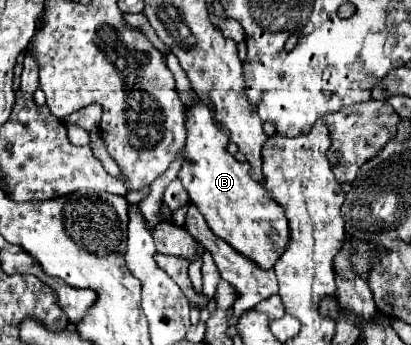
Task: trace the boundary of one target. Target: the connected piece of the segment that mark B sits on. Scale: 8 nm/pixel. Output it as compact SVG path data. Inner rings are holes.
M197 105L197 109L185 113L185 117L187 143L179 179L183 181L191 203L201 211L209 229L217 237L225 239L237 253L251 259L261 269L273 269L289 245L289 225L281 205L269 197L263 183L251 179L249 163L239 163L225 151L229 137L225 137L225 129L217 127L213 121L209 105Z

